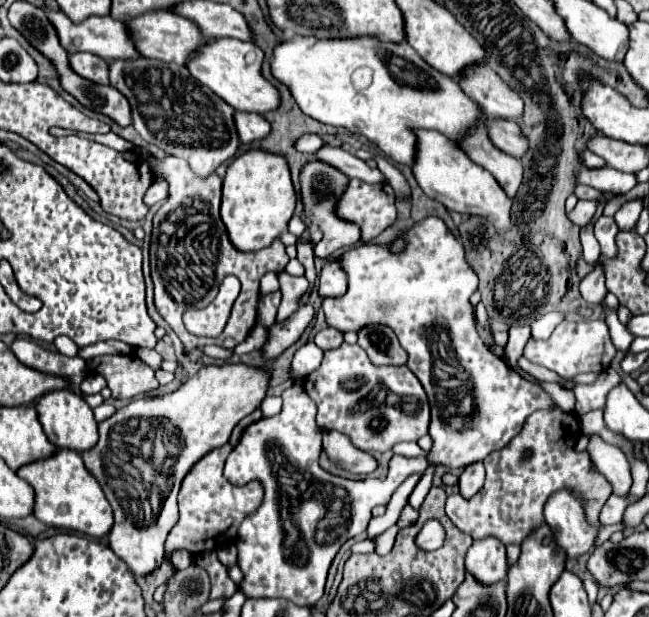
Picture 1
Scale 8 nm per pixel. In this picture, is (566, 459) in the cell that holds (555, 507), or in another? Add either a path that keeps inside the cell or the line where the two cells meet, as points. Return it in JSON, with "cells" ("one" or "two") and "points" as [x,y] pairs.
{"cells":"two","points":[[544,522],[545,503],[555,491],[560,491],[564,488],[571,488],[576,496],[584,498],[588,520],[592,524],[598,522]]}

